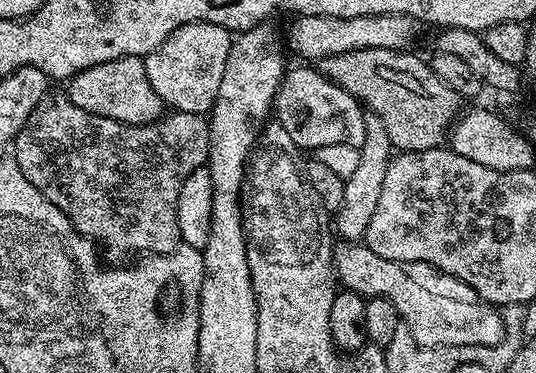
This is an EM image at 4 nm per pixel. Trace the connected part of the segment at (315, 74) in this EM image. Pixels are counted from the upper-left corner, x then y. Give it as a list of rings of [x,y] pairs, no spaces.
[[[289,67],[284,73],[284,80],[280,83],[279,90],[276,91],[274,120],[282,126],[282,130],[290,134],[297,149],[315,150],[322,146],[334,146],[335,144],[345,144],[359,149],[366,138],[365,109],[360,101],[355,100],[346,90],[342,90],[342,86],[338,86],[332,80],[327,80],[315,67],[300,67],[304,68]]]

